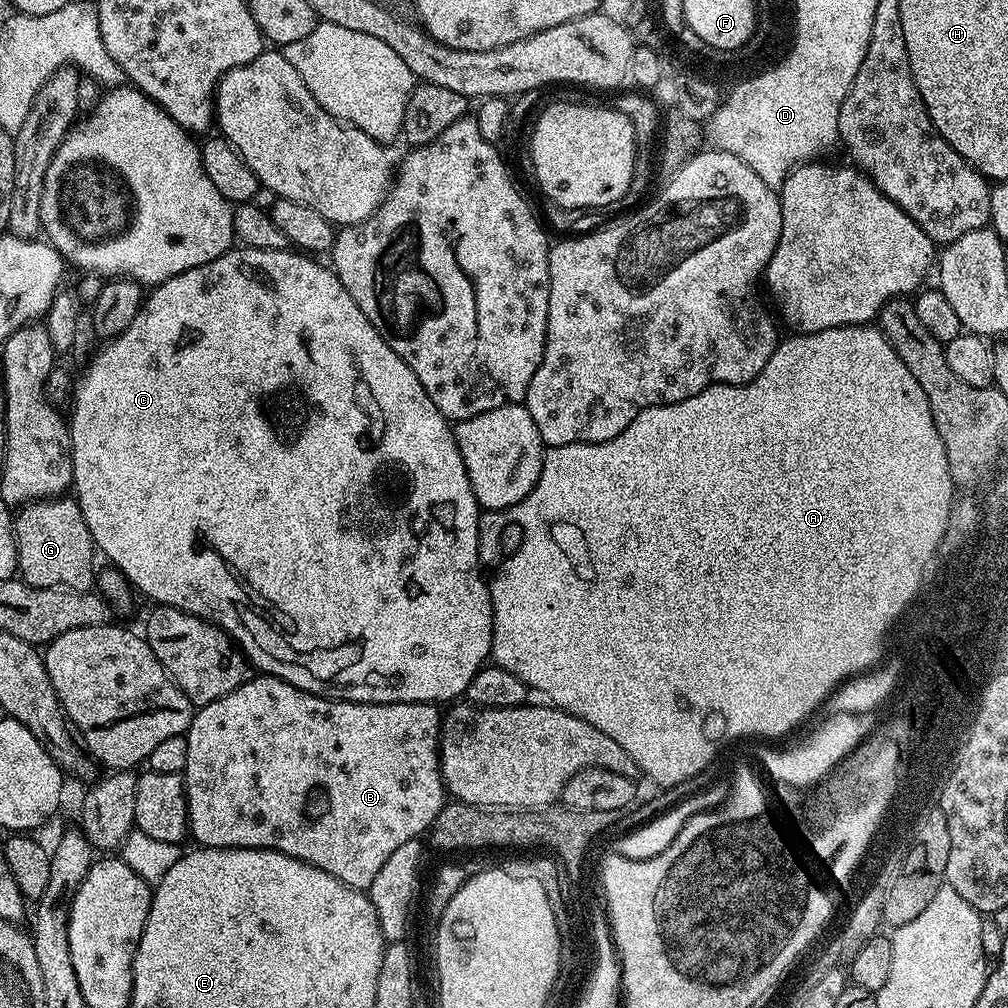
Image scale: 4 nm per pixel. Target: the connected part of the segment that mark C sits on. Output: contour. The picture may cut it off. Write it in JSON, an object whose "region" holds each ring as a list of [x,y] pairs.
{"region":[[[236,246],[236,247],[233,247],[233,248],[232,248],[232,249],[231,249],[231,250],[229,250],[229,251],[226,251],[226,252],[223,252],[223,254],[222,254],[222,255],[221,255],[221,256],[219,256],[219,257],[218,257],[218,258],[214,258],[214,262],[206,262],[206,263],[205,263],[205,264],[203,264],[203,265],[202,265],[202,266],[198,266],[198,267],[197,267],[197,268],[195,268],[195,269],[194,269],[194,270],[186,270],[186,271],[185,271],[185,272],[183,272],[183,273],[182,273],[182,274],[178,274],[178,275],[177,275],[177,276],[175,276],[175,277],[174,277],[174,278],[170,278],[170,279],[169,279],[169,280],[167,280],[167,282],[165,282],[165,284],[158,284],[158,285],[155,285],[155,287],[153,287],[153,288],[152,288],[152,289],[151,289],[151,292],[150,292],[150,295],[149,295],[149,296],[148,296],[148,297],[147,297],[147,299],[145,299],[145,301],[144,301],[144,303],[143,303],[143,304],[141,304],[141,305],[140,305],[140,312],[139,312],[139,313],[138,313],[138,315],[136,315],[136,317],[135,317],[135,318],[134,318],[134,322],[130,322],[130,326],[129,326],[129,327],[128,327],[128,328],[127,328],[127,330],[125,330],[125,331],[124,331],[124,333],[123,333],[123,334],[121,334],[121,336],[117,336],[117,337],[115,337],[115,338],[112,338],[112,339],[109,339],[109,340],[108,340],[108,341],[107,341],[107,343],[105,343],[105,344],[108,344],[108,345],[106,345],[106,346],[105,346],[105,348],[104,348],[104,349],[102,349],[102,348],[103,348],[103,347],[101,347],[101,348],[100,348],[100,349],[99,349],[99,351],[97,351],[97,352],[96,352],[96,353],[95,353],[95,355],[93,355],[93,356],[92,356],[92,357],[91,357],[91,359],[90,359],[90,360],[88,360],[88,362],[87,362],[87,364],[86,364],[86,367],[85,367],[85,368],[84,368],[84,369],[83,369],[83,371],[85,371],[85,372],[84,372],[84,373],[82,373],[82,374],[81,374],[81,376],[78,376],[78,379],[77,379],[77,380],[76,380],[76,381],[75,381],[75,384],[74,384],[74,391],[73,391],[73,393],[72,393],[72,395],[71,395],[71,397],[70,397],[70,407],[71,407],[71,406],[72,406],[72,420],[71,420],[71,416],[70,416],[70,439],[71,439],[71,442],[72,442],[72,488],[73,488],[73,489],[74,489],[74,499],[75,499],[75,501],[76,501],[76,503],[77,503],[77,504],[79,504],[79,505],[80,505],[80,509],[81,509],[81,510],[82,510],[82,518],[86,518],[86,526],[87,526],[87,527],[88,527],[88,529],[89,529],[89,530],[90,530],[90,534],[91,534],[91,535],[92,535],[92,542],[93,542],[93,545],[95,545],[95,547],[96,547],[96,548],[97,548],[97,549],[98,549],[98,552],[99,552],[99,555],[100,555],[100,552],[101,552],[101,554],[102,554],[102,555],[104,555],[104,556],[105,556],[105,558],[106,558],[106,559],[108,559],[108,561],[107,561],[107,563],[108,563],[108,564],[109,564],[109,565],[111,565],[111,567],[113,567],[113,568],[116,568],[116,569],[117,569],[117,570],[118,570],[118,571],[120,571],[120,572],[121,572],[121,574],[123,574],[123,575],[124,575],[124,576],[125,576],[125,578],[126,578],[126,579],[127,579],[127,580],[128,580],[128,583],[130,583],[130,584],[131,584],[131,587],[132,587],[132,588],[133,588],[133,589],[135,589],[135,591],[136,591],[136,592],[137,592],[137,593],[139,593],[139,591],[140,591],[140,592],[141,592],[141,594],[142,594],[142,595],[144,595],[144,596],[149,596],[149,598],[150,598],[150,599],[152,599],[152,600],[156,600],[156,601],[152,601],[152,602],[155,602],[155,603],[156,603],[156,604],[157,604],[157,605],[160,605],[160,606],[163,606],[163,607],[166,607],[166,608],[177,608],[177,609],[178,609],[178,610],[182,610],[182,611],[183,611],[183,612],[189,612],[189,613],[190,613],[190,614],[194,614],[194,615],[195,615],[195,616],[200,616],[200,617],[202,617],[202,618],[203,618],[203,620],[210,620],[210,621],[212,621],[212,623],[214,623],[214,624],[216,624],[216,625],[218,625],[218,626],[219,626],[219,628],[220,628],[220,629],[222,629],[222,631],[223,631],[223,632],[227,632],[227,633],[228,633],[228,635],[229,635],[229,636],[231,636],[231,637],[232,637],[232,639],[233,639],[233,640],[235,640],[235,641],[236,641],[236,643],[237,643],[237,645],[238,645],[238,647],[239,647],[239,649],[240,649],[240,651],[241,651],[241,652],[243,652],[243,653],[244,653],[244,655],[245,655],[245,656],[247,656],[247,657],[248,657],[248,659],[249,659],[249,661],[251,661],[251,663],[252,663],[252,664],[253,664],[253,665],[255,665],[255,667],[256,667],[256,664],[257,664],[257,666],[258,666],[258,667],[260,667],[260,668],[257,668],[257,669],[259,669],[259,671],[260,671],[260,672],[261,672],[261,673],[264,673],[264,674],[267,674],[267,675],[269,675],[269,676],[277,676],[277,678],[279,678],[279,680],[285,680],[285,681],[286,681],[286,682],[290,682],[290,686],[298,686],[298,687],[299,687],[299,688],[301,688],[301,689],[302,689],[302,690],[306,690],[306,691],[307,691],[307,692],[313,692],[313,694],[315,694],[315,695],[316,695],[316,696],[327,696],[327,697],[328,697],[328,699],[329,699],[329,700],[349,700],[349,701],[350,701],[350,702],[362,702],[362,703],[363,703],[363,704],[393,704],[393,703],[394,703],[394,702],[418,702],[418,703],[419,703],[419,704],[435,704],[435,705],[437,705],[437,706],[444,706],[444,705],[447,705],[447,704],[448,704],[448,703],[449,703],[449,702],[456,702],[456,701],[459,701],[459,700],[460,700],[460,699],[461,699],[461,697],[463,697],[463,696],[464,696],[464,695],[465,695],[465,693],[467,693],[467,690],[468,690],[468,687],[469,687],[469,686],[470,686],[470,678],[474,678],[474,674],[478,674],[478,673],[479,673],[479,672],[480,672],[480,669],[481,669],[481,667],[482,667],[482,665],[483,665],[483,664],[484,664],[484,663],[485,663],[485,661],[487,661],[487,660],[488,660],[488,659],[489,659],[489,657],[491,657],[491,655],[492,655],[492,599],[491,599],[491,598],[490,598],[490,594],[489,594],[489,593],[488,593],[488,585],[489,585],[489,581],[488,581],[488,580],[487,580],[487,579],[485,579],[485,577],[484,577],[484,580],[483,580],[483,578],[482,578],[482,577],[480,577],[480,572],[482,572],[482,565],[481,565],[481,562],[480,562],[480,560],[479,560],[479,548],[478,548],[478,542],[479,542],[479,522],[480,522],[480,515],[481,515],[481,513],[482,513],[482,509],[481,509],[481,506],[480,506],[480,504],[479,504],[479,502],[478,502],[478,501],[477,501],[477,500],[476,500],[476,498],[475,498],[475,496],[474,496],[474,490],[473,490],[473,489],[472,489],[472,488],[471,488],[471,484],[470,484],[470,478],[468,478],[468,477],[467,477],[467,468],[466,468],[466,466],[465,466],[465,465],[464,465],[464,464],[463,464],[463,460],[462,460],[462,454],[460,454],[460,453],[459,453],[459,446],[457,446],[457,444],[456,444],[456,440],[455,440],[455,434],[454,434],[454,432],[453,432],[453,425],[452,425],[452,424],[451,424],[451,423],[450,423],[450,421],[449,421],[449,419],[448,419],[448,417],[447,417],[447,416],[444,416],[444,415],[442,415],[442,413],[441,413],[441,412],[440,412],[440,411],[439,411],[439,410],[438,410],[438,406],[434,406],[434,402],[430,402],[430,394],[426,394],[426,390],[425,390],[425,389],[424,389],[424,387],[423,387],[423,386],[422,386],[422,382],[418,382],[418,374],[414,374],[414,370],[410,370],[410,366],[406,366],[406,362],[402,362],[402,358],[398,358],[398,354],[397,354],[397,353],[396,353],[396,352],[395,352],[395,351],[394,351],[394,350],[393,350],[393,348],[391,348],[391,346],[389,346],[389,345],[388,345],[388,344],[387,344],[387,343],[386,343],[386,342],[385,342],[385,341],[384,341],[384,339],[382,339],[382,337],[380,337],[380,331],[378,331],[378,329],[376,329],[376,327],[375,327],[375,326],[373,326],[373,325],[372,325],[372,323],[371,323],[371,322],[370,322],[370,318],[366,318],[366,314],[362,314],[362,310],[361,310],[361,309],[360,309],[360,307],[359,307],[359,306],[358,306],[358,302],[354,302],[354,298],[350,298],[350,294],[349,294],[349,293],[348,293],[348,291],[347,291],[347,290],[346,290],[346,286],[342,286],[342,282],[341,282],[341,281],[340,281],[340,280],[339,280],[339,279],[338,279],[338,278],[337,278],[337,277],[336,277],[336,273],[335,273],[335,272],[333,272],[333,271],[332,271],[332,269],[331,269],[331,267],[329,267],[329,265],[328,265],[328,264],[327,264],[327,263],[324,263],[324,264],[319,264],[319,262],[318,262],[318,261],[316,261],[316,260],[319,260],[319,259],[316,259],[316,258],[313,258],[313,257],[312,257],[312,256],[311,256],[311,255],[308,255],[308,254],[301,254],[301,253],[300,253],[300,252],[299,252],[299,251],[296,251],[296,250],[285,250],[285,249],[284,249],[284,248],[279,248],[279,249],[278,249],[278,250],[254,250],[254,249],[253,249],[253,248],[246,248],[246,247],[243,247],[243,246]]]}

